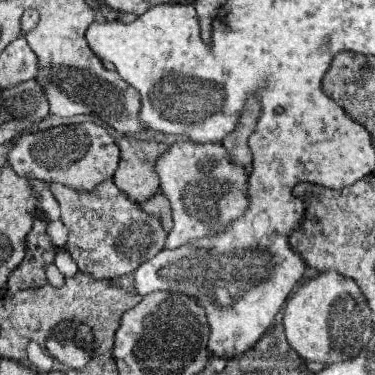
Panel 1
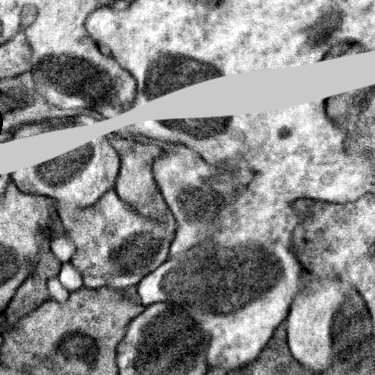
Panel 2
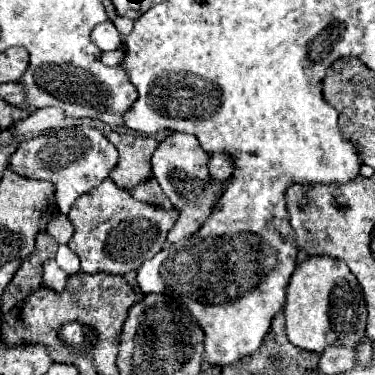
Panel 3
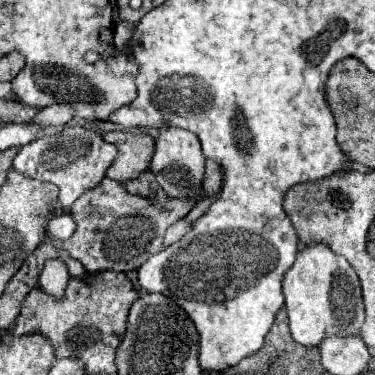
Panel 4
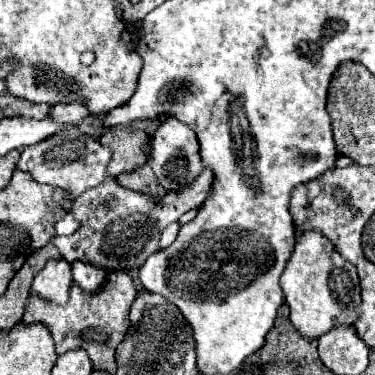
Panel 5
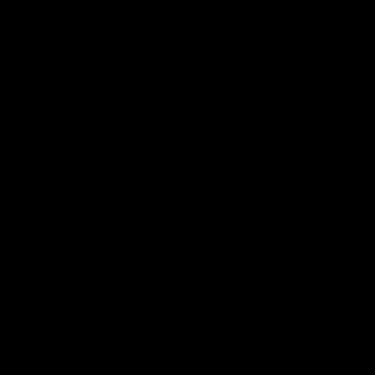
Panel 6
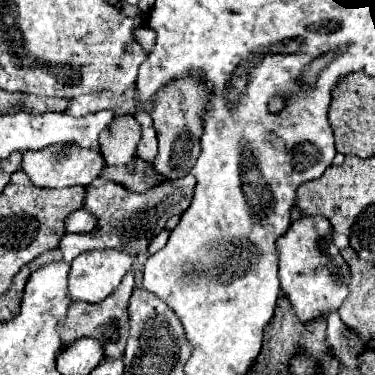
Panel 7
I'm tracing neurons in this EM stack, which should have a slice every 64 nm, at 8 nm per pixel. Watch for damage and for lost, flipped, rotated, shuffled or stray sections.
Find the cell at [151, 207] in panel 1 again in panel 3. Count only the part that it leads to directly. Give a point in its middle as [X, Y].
[150, 193]

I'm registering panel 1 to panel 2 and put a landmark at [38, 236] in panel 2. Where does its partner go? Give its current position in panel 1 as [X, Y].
[34, 218]

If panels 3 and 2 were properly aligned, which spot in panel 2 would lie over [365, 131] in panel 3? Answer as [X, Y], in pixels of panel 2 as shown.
[370, 153]

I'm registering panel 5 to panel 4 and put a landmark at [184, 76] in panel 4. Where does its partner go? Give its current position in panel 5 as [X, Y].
[184, 76]

